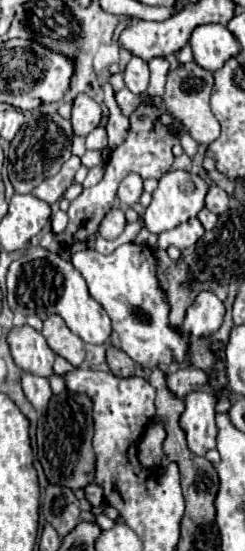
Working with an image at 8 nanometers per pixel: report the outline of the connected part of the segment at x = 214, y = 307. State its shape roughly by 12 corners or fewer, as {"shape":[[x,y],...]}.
{"shape":[[200,292],[184,328],[196,338],[222,326],[226,308],[214,292]]}

